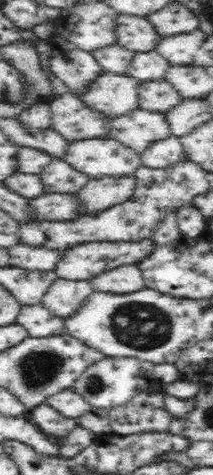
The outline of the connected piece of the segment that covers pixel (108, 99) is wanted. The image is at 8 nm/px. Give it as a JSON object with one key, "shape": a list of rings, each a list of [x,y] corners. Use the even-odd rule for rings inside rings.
{"shape":[[[106,72],[99,79],[95,79],[89,89],[77,93],[77,96],[91,108],[115,118],[140,108],[141,83],[141,80],[133,76]]]}

